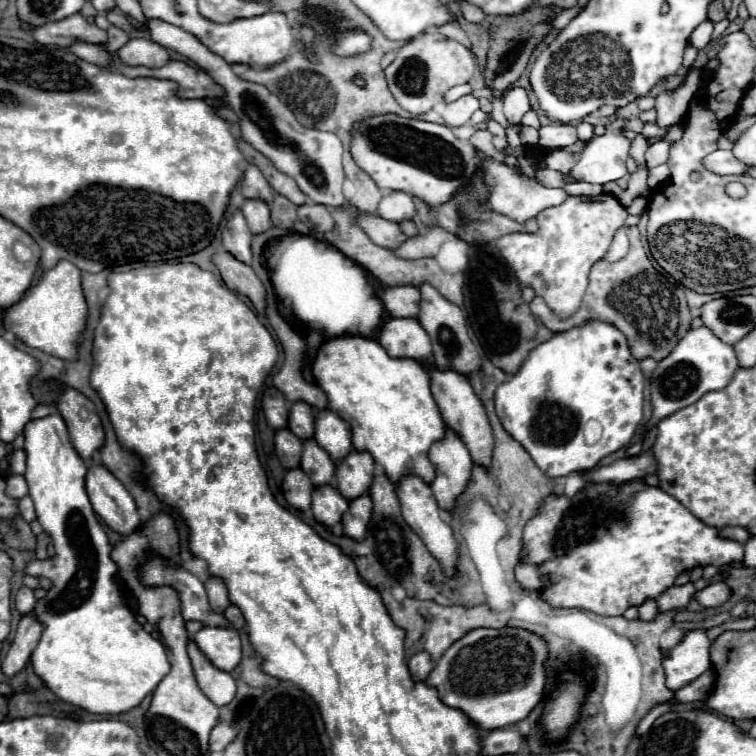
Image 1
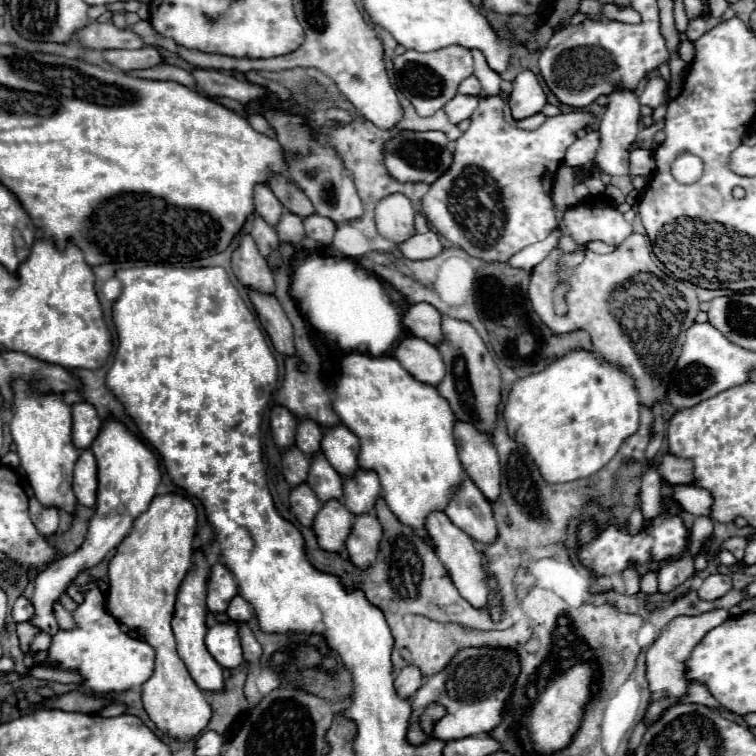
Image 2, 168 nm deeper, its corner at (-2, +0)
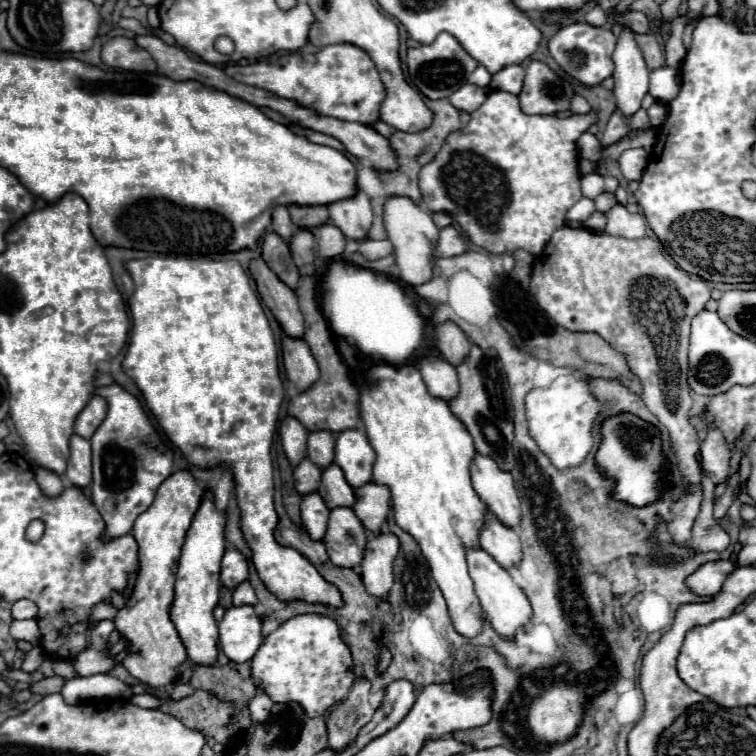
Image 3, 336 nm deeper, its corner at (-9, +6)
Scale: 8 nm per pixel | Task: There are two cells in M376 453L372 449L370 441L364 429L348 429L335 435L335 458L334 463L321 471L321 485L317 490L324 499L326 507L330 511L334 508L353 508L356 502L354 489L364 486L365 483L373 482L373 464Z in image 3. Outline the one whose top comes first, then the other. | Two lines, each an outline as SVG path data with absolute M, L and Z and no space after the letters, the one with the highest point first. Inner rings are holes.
M348 429L335 435L334 463L342 469L352 489L373 482L376 453L364 429Z
M336 463L321 471L321 485L317 490L330 511L334 508L353 508L356 502L354 489L344 478L342 469Z

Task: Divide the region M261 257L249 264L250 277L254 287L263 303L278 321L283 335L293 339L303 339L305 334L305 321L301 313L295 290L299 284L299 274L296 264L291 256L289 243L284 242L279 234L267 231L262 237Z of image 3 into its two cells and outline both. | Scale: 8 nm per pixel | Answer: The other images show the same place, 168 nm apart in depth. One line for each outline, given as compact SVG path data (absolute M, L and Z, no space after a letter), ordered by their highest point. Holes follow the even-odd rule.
M267 231L262 237L261 257L266 262L269 270L276 274L280 281L291 288L297 289L301 274L291 256L289 243L284 242L279 234Z
M262 257L249 264L250 277L263 303L278 321L283 335L293 339L303 339L305 321L297 297L276 274L269 270Z

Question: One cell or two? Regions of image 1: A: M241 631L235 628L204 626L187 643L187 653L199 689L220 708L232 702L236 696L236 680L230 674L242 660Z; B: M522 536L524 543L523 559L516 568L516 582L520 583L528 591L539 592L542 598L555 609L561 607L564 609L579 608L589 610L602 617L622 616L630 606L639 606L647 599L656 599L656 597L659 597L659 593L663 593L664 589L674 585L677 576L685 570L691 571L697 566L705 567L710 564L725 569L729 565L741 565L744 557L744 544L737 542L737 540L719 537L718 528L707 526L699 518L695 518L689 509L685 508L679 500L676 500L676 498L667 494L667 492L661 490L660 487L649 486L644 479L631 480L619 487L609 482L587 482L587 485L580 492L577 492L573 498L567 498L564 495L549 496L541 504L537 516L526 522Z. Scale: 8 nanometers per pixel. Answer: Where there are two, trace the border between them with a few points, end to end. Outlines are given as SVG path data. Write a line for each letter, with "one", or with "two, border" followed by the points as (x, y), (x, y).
A: two, border (192, 639), (207, 658), (217, 667), (229, 673)
B: one

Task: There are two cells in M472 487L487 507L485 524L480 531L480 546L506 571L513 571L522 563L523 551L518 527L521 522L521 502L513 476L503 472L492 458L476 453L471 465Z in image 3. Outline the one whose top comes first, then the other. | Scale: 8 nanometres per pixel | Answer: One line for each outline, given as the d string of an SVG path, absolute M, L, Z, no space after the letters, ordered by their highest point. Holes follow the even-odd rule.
M476 453L471 465L472 487L482 503L497 520L518 529L521 522L521 502L513 476L503 472L492 458Z
M488 509L479 541L482 549L506 571L513 571L522 563L523 551L518 529L504 526Z

